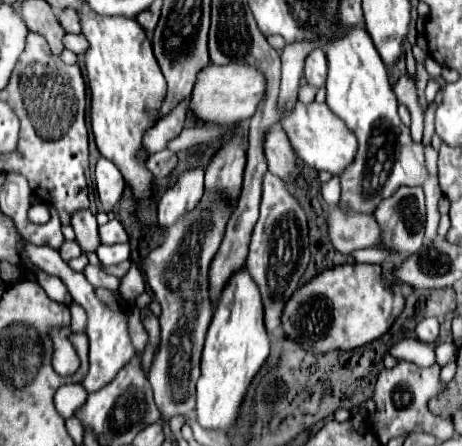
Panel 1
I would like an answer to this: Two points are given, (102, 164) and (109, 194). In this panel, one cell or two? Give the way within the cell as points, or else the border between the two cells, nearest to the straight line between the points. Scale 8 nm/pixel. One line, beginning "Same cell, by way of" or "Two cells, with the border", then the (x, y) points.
Same cell, by way of (112, 178)

